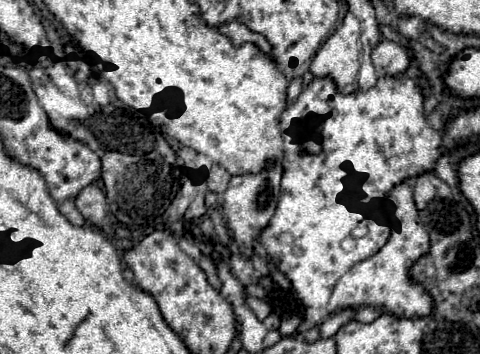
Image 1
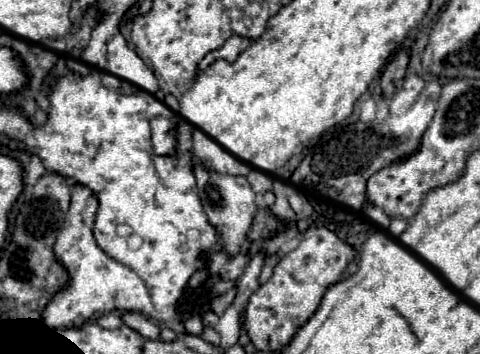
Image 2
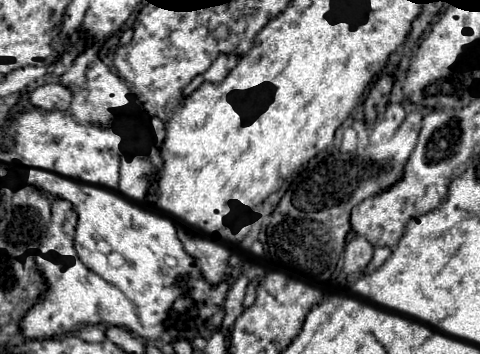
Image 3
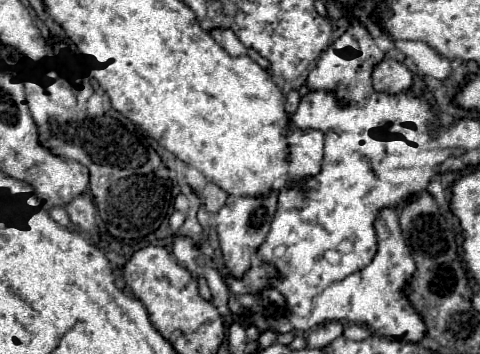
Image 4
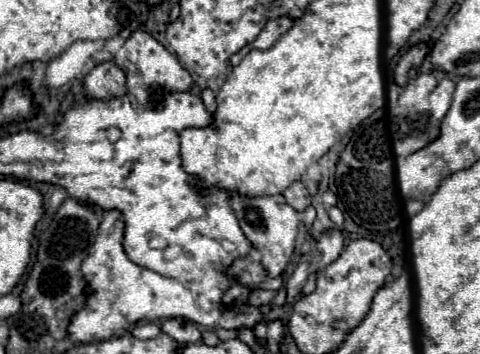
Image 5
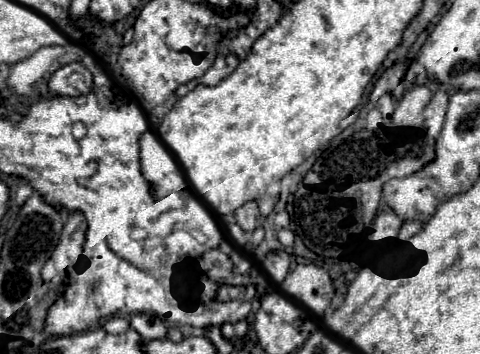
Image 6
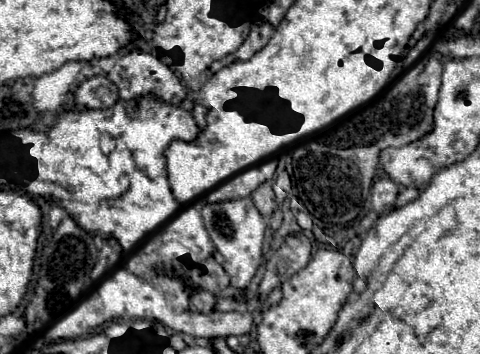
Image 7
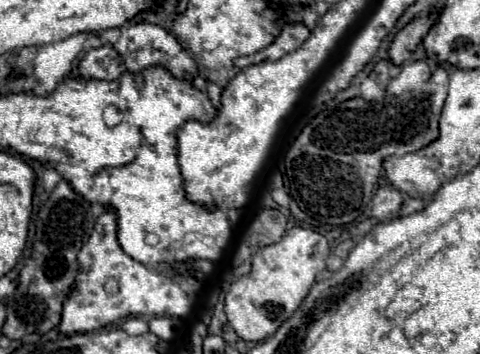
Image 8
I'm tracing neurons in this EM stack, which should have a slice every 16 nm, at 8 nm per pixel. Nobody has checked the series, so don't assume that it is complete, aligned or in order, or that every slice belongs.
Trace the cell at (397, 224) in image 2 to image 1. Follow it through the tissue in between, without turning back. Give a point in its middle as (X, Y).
(69, 209)

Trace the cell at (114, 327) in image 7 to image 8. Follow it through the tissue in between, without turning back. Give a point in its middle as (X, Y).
(134, 326)

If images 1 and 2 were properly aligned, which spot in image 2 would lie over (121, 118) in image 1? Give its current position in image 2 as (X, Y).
(347, 135)

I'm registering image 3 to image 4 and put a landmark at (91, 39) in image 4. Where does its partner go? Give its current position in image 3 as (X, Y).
(358, 66)

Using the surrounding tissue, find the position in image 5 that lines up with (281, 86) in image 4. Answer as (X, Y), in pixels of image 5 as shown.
(218, 85)

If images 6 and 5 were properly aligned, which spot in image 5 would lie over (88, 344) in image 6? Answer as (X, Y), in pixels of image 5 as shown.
(115, 350)

